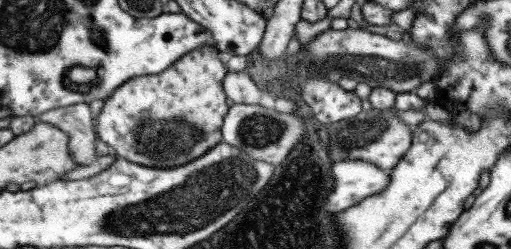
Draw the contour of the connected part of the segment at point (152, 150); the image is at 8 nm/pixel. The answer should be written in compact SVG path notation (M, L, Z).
M202 45L184 54L184 57L163 73L140 75L126 81L116 88L108 99L104 100L104 106L96 118L98 138L104 144L108 144L111 152L117 157L125 158L140 166L172 168L200 158L222 140L221 128L229 109L226 104L228 97L224 92L223 82L224 76L229 72L225 60L216 51L216 47Z

